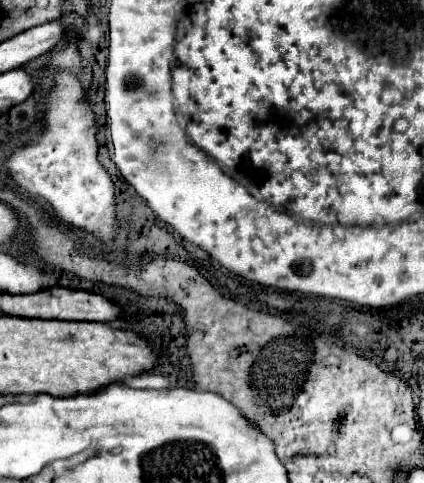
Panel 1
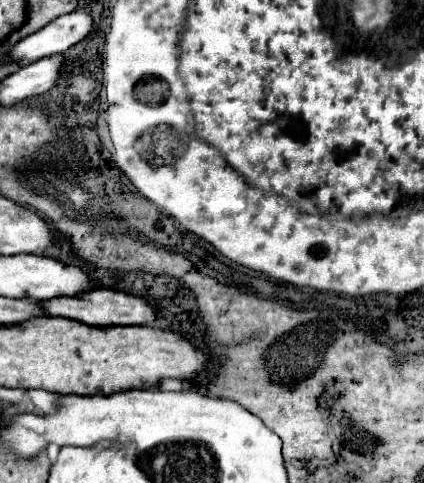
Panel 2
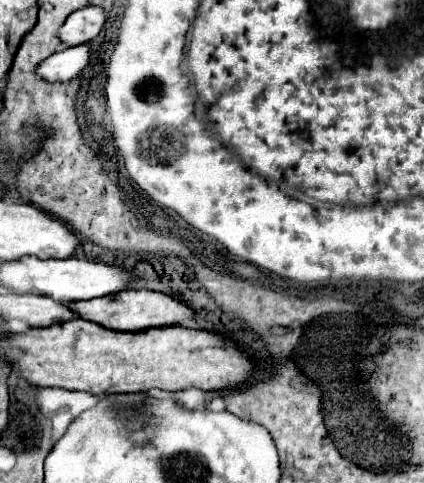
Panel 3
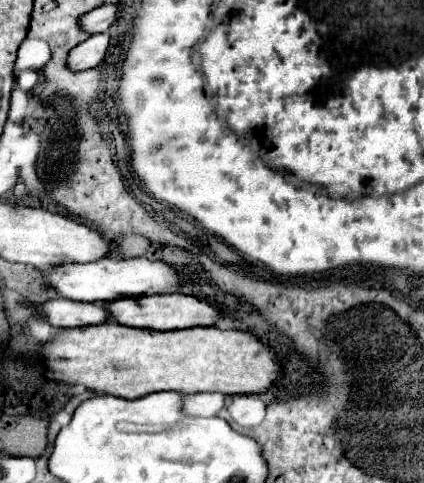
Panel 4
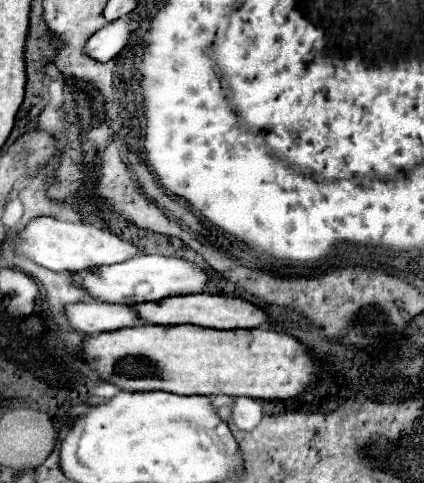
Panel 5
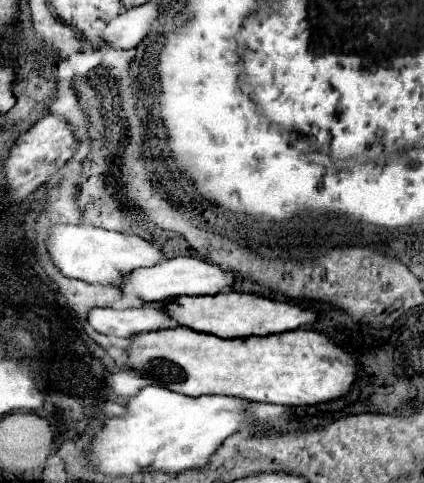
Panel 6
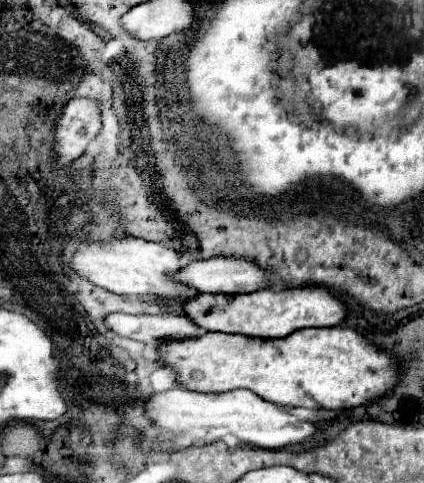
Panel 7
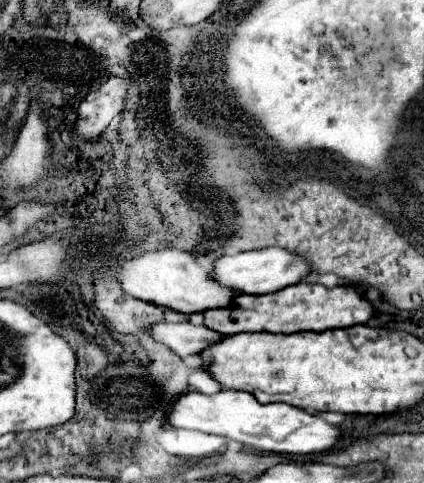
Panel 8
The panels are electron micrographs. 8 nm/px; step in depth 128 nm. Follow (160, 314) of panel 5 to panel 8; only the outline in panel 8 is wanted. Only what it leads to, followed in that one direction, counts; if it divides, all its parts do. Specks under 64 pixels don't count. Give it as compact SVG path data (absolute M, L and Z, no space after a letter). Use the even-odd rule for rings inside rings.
M292 284L272 294L250 296L234 294L228 308L214 308L202 312L204 324L222 336L240 332L272 332L272 334L294 334L302 330L324 332L332 328L348 328L366 324L372 318L372 304L362 298L352 286L324 288L322 284Z

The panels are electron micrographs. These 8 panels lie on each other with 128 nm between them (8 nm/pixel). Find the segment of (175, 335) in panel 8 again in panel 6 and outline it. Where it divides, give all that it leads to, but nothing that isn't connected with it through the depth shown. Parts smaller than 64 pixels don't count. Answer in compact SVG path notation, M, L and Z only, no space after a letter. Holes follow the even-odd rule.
M144 306L144 308L126 308L126 310L116 310L116 308L92 308L86 316L88 324L100 332L100 334L110 334L110 336L120 336L120 338L132 338L138 332L150 332L150 330L158 330L158 328L174 328L178 324L174 324L172 318L166 316L166 312L160 312L156 308Z

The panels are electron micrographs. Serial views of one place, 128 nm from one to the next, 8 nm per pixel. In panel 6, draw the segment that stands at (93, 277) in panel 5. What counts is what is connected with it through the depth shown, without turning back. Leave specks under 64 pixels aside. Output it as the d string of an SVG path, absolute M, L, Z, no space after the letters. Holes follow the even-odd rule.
M178 256L172 260L162 260L160 264L154 264L152 268L136 268L136 272L130 272L124 278L124 284L120 284L120 290L124 296L140 296L144 302L160 302L160 300L172 300L178 296L206 296L206 294L218 294L222 288L232 284L232 276L226 274L220 266L208 264L198 258L190 256Z

